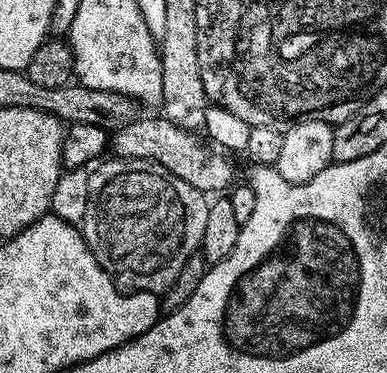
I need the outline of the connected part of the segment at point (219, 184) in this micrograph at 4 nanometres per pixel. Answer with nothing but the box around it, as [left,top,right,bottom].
[110,117,236,193]

